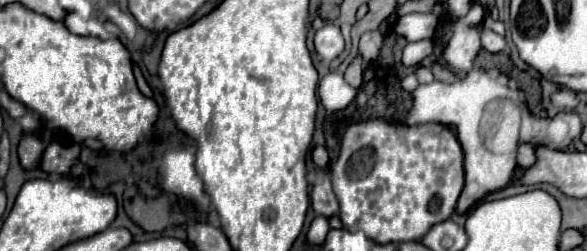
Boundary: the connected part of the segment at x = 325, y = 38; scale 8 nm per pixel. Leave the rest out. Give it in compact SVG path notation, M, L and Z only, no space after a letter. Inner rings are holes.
M325 25L315 33L315 51L323 61L333 61L343 51L343 37L339 37L337 25Z

